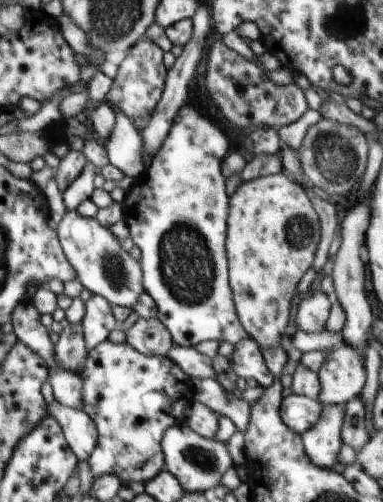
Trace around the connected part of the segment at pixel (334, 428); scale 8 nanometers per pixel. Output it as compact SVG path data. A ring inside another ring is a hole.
M340 404L323 405L314 427L301 434L304 451L318 467L339 467L338 453L342 447L341 427L344 410Z

